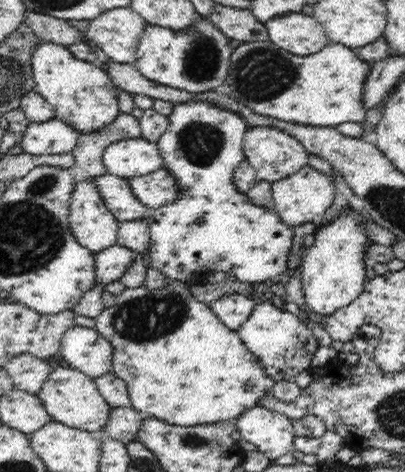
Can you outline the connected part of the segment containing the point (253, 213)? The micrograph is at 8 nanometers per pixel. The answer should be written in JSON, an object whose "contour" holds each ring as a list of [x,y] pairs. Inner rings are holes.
{"contour":[[[201,101],[176,104],[167,117],[167,132],[161,134],[156,143],[164,161],[163,169],[167,169],[178,184],[179,196],[173,202],[156,208],[154,214],[146,219],[150,232],[151,243],[147,252],[152,260],[151,266],[167,278],[189,285],[227,281],[255,285],[287,272],[294,227],[285,224],[272,206],[253,204],[234,183],[235,169],[246,160],[242,142],[249,127],[245,119]]]}

